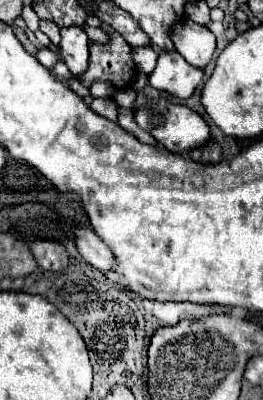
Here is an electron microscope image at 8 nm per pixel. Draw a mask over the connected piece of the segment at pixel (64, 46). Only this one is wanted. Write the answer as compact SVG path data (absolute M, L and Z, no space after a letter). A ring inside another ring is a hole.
M79 26L61 28L61 42L59 42L59 54L63 62L67 64L71 76L79 76L87 70L89 60L89 38Z

